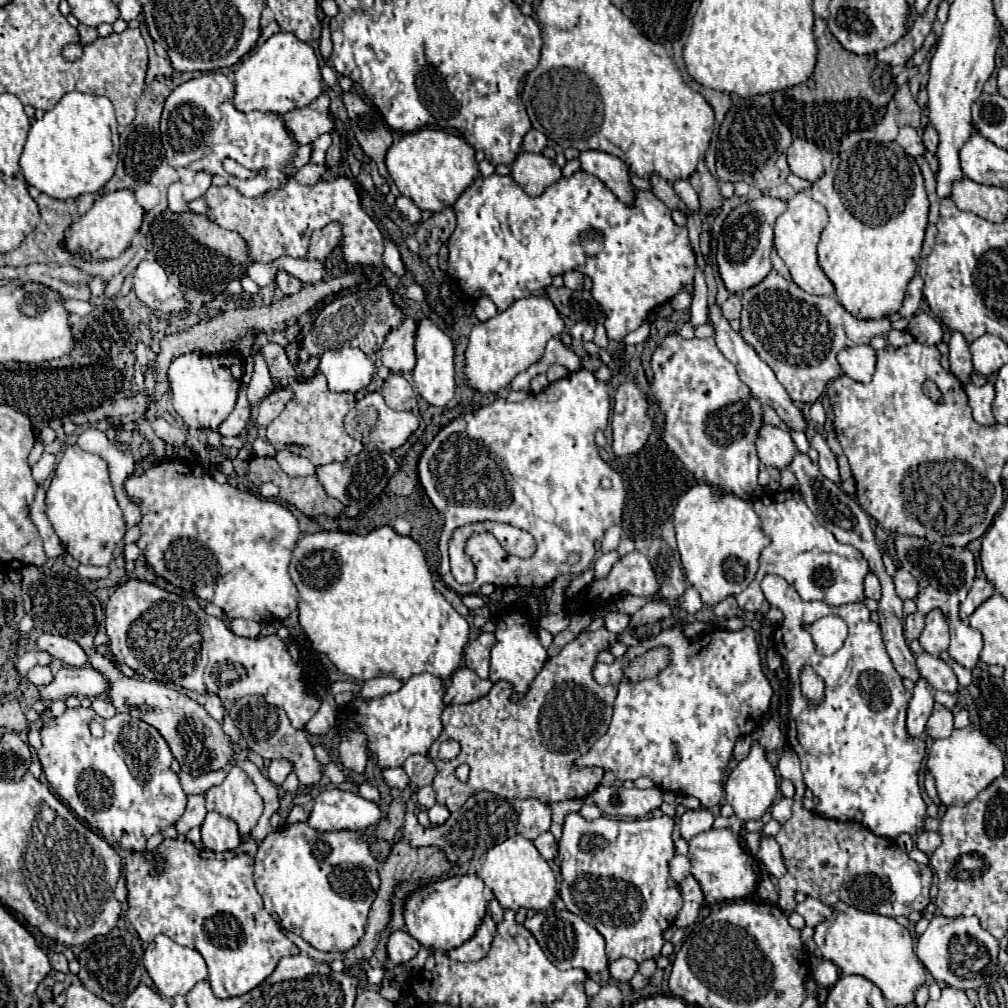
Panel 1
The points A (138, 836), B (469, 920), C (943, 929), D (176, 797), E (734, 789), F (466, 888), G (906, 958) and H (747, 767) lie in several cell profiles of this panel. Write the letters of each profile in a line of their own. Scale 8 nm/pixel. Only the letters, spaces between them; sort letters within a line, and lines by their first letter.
A D
B F
C
E H
G

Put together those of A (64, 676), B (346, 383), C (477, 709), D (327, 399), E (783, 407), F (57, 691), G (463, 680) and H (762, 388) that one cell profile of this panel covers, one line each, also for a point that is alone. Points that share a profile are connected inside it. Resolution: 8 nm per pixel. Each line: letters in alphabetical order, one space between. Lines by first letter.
A F
B
C
D
E H
G

